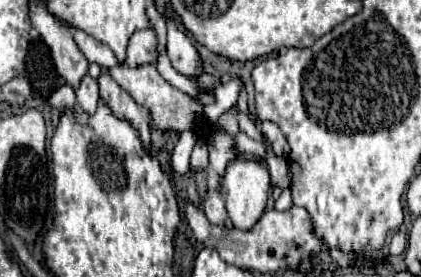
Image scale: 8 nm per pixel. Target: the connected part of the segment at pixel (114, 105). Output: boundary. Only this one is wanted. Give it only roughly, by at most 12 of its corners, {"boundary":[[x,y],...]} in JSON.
{"boundary":[[101,71],[101,99],[119,119],[137,127],[149,147],[149,117],[107,71]]}

